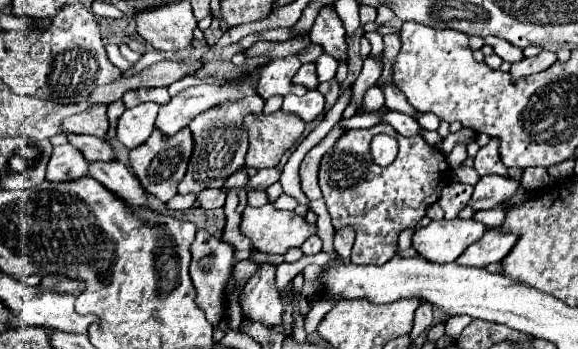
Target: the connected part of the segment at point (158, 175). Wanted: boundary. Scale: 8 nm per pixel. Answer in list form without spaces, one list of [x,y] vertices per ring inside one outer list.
[[[185,127],[181,129],[177,135],[173,137],[165,137],[161,135],[157,129],[153,131],[153,135],[137,149],[131,149],[129,153],[129,165],[133,169],[133,173],[137,175],[137,179],[141,181],[143,189],[155,197],[159,197],[163,203],[169,201],[175,193],[177,193],[177,185],[185,175],[185,167],[189,163],[193,151],[193,139],[191,139],[191,131]]]

